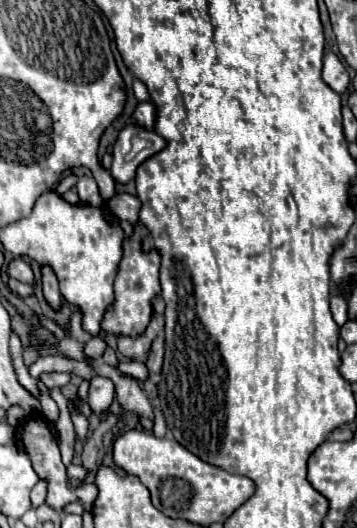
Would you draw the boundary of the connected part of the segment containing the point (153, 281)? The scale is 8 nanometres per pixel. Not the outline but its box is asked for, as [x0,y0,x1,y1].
[101,224,161,336]

